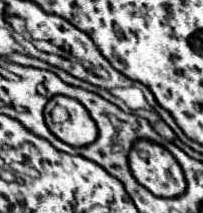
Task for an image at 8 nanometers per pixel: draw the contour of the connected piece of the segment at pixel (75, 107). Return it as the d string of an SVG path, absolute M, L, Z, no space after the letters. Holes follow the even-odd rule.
M53 96L47 102L47 106L45 106L45 122L47 122L49 130L59 140L63 140L65 144L71 144L71 146L87 146L97 138L97 126L91 120L89 112L85 110L85 106L79 100L69 98L69 96ZM57 104L65 106L67 112L69 112L69 118L63 124L55 124L51 120L51 110Z

